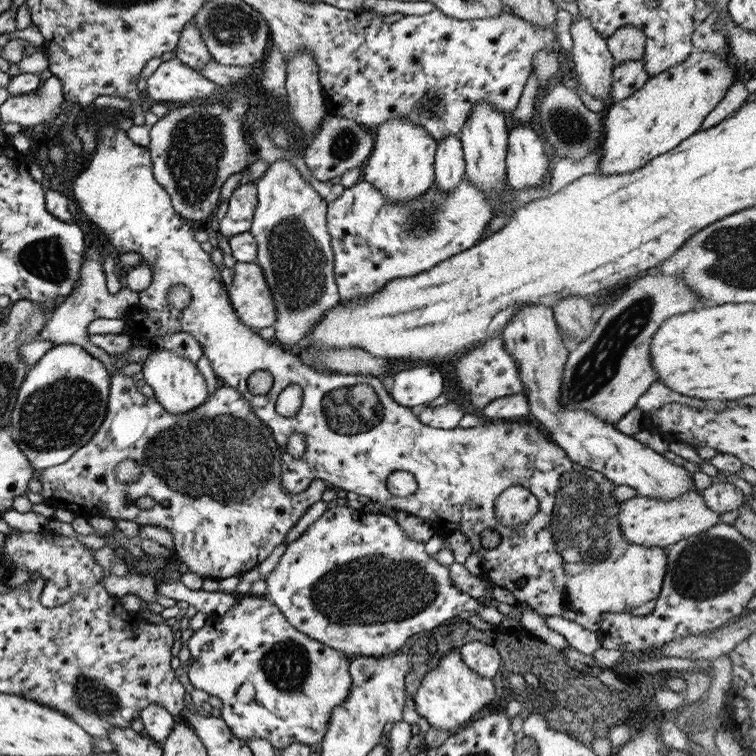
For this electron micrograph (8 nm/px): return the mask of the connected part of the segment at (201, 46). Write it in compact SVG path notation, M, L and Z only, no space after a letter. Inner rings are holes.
M194 19L184 25L178 47L174 52L176 58L194 70L199 70L199 68L208 64L211 59L210 52L208 52L206 44L200 36L200 30L198 30L198 25L194 22Z

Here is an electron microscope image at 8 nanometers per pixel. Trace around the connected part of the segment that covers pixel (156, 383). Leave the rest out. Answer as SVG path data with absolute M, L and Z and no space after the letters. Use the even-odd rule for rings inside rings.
M152 349L151 355L142 364L143 382L153 388L154 398L173 415L191 411L207 401L206 380L198 367L185 356L174 351Z

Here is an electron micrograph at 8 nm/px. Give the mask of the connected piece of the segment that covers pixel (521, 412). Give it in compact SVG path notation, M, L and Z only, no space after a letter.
M522 393L493 400L481 409L486 421L510 421L524 419L529 412L527 397Z

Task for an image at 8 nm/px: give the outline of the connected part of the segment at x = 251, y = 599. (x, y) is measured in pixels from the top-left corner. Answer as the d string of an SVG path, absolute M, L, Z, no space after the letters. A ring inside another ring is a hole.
M251 594L239 596L238 602L223 615L216 613L207 615L204 626L192 634L188 643L191 656L194 658L187 673L191 682L190 684L196 690L204 690L210 697L217 696L222 700L221 717L225 720L228 729L231 730L234 736L245 741L252 739L269 740L275 750L284 748L295 742L309 744L317 750L328 730L328 723L331 720L333 710L345 702L352 688L353 682L349 673L349 661L351 658L343 652L337 651L335 648L322 644L319 640L314 640L312 637L300 632L296 627L293 627L282 612L280 612L280 609L275 604L272 604L265 596Z

